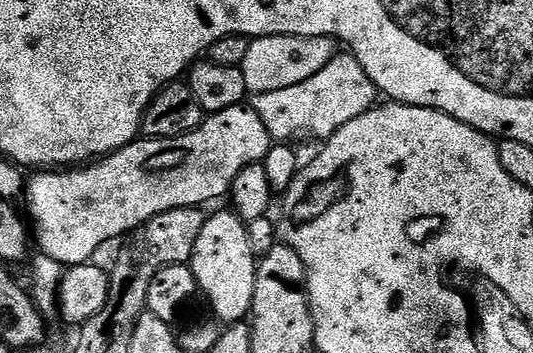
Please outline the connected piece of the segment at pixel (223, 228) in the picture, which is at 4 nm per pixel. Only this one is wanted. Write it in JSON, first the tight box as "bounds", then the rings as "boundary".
{"bounds":[192,209,259,324],"boundary":[[[226,209],[219,215],[211,214],[204,229],[200,229],[200,241],[192,260],[192,270],[197,290],[206,294],[210,307],[219,320],[227,324],[243,322],[254,310],[254,290],[259,260],[254,259],[254,243],[250,240],[251,228],[243,223],[233,210]]]}

